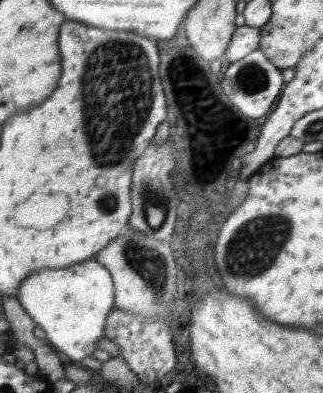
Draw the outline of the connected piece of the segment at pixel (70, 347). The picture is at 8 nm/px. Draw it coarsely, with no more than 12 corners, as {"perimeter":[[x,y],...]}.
{"perimeter":[[92,258],[42,269],[17,299],[79,363],[106,336],[112,272]]}

